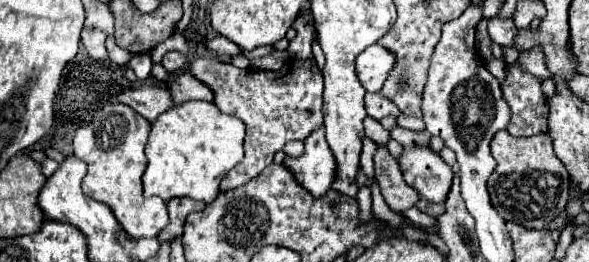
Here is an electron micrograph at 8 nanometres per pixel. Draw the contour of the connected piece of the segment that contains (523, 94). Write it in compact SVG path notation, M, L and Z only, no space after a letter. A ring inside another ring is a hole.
M520 64L506 66L506 80L500 88L512 112L506 128L512 136L528 138L548 132L548 106L540 86L542 80L526 72Z

